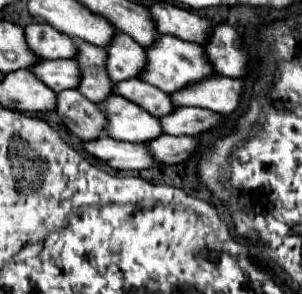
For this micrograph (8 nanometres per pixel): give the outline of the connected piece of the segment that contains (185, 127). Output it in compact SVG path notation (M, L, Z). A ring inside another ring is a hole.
M175 108L171 114L161 116L161 130L173 136L195 136L221 122L221 116L205 108Z

